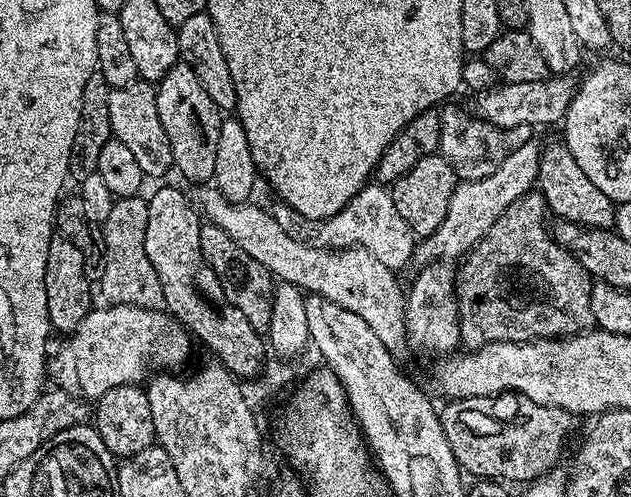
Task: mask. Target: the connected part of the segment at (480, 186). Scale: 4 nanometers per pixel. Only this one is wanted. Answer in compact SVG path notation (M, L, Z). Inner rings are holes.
M530 140L515 148L515 152L511 152L511 156L507 156L507 160L503 160L503 164L499 164L499 168L491 172L491 176L483 176L483 180L470 177L468 180L458 181L451 196L451 208L447 208L443 224L439 224L439 228L429 238L420 239L415 250L416 257L427 258L423 260L453 260L449 258L457 258L460 254L468 255L485 235L487 228L491 228L491 224L495 224L495 220L499 220L499 216L503 216L503 212L507 212L507 208L511 208L515 200L537 186L540 159L541 146Z

